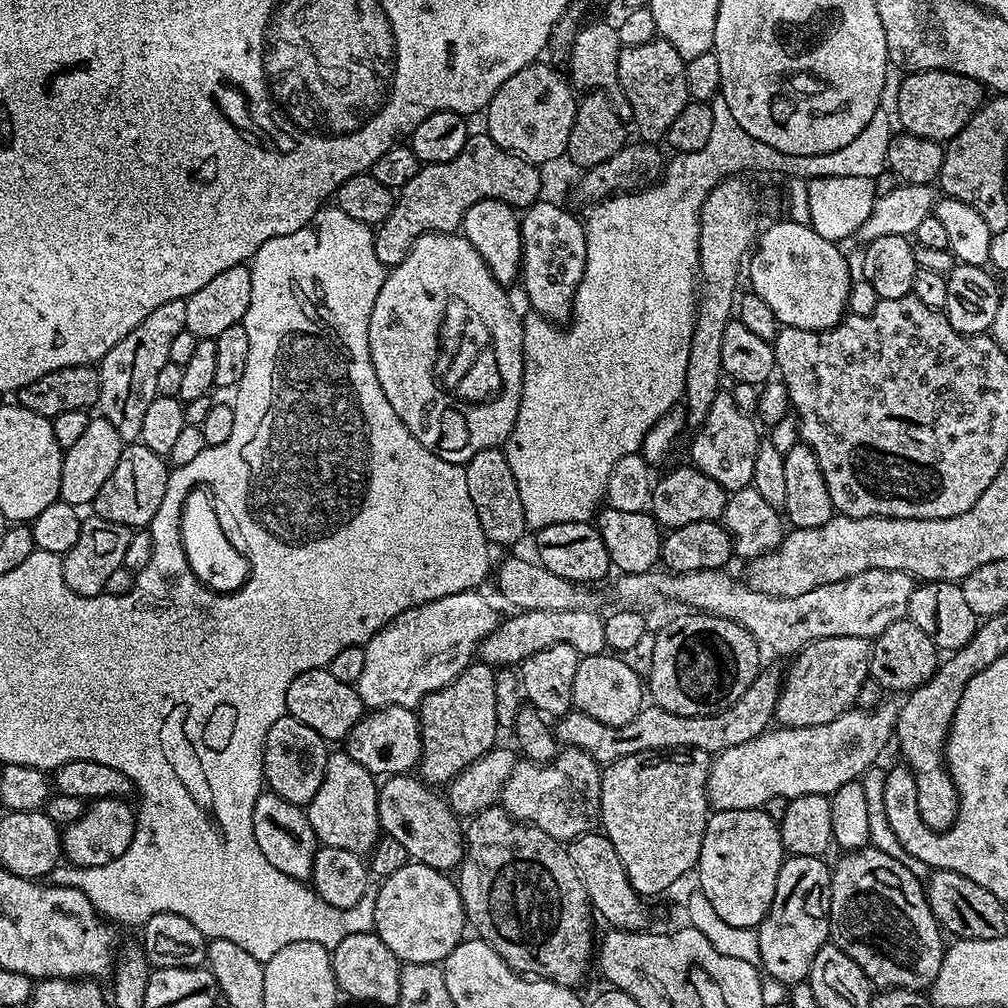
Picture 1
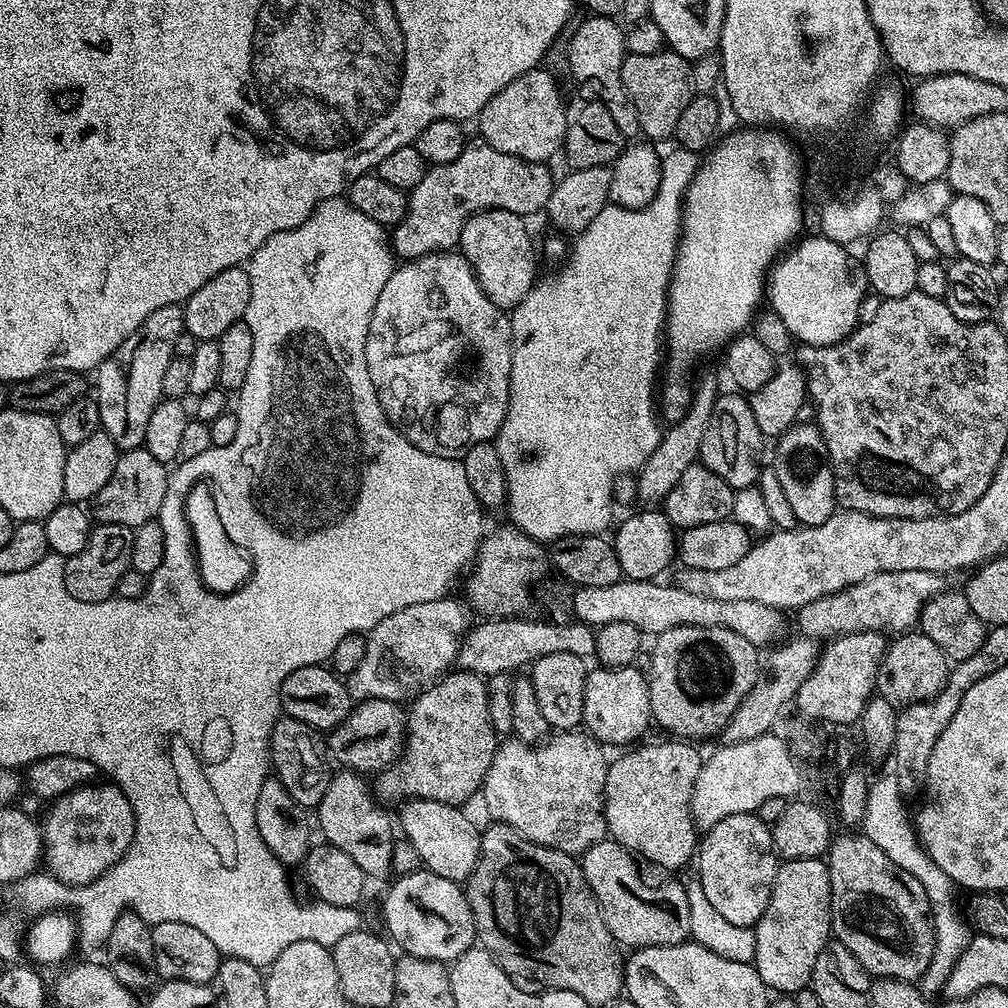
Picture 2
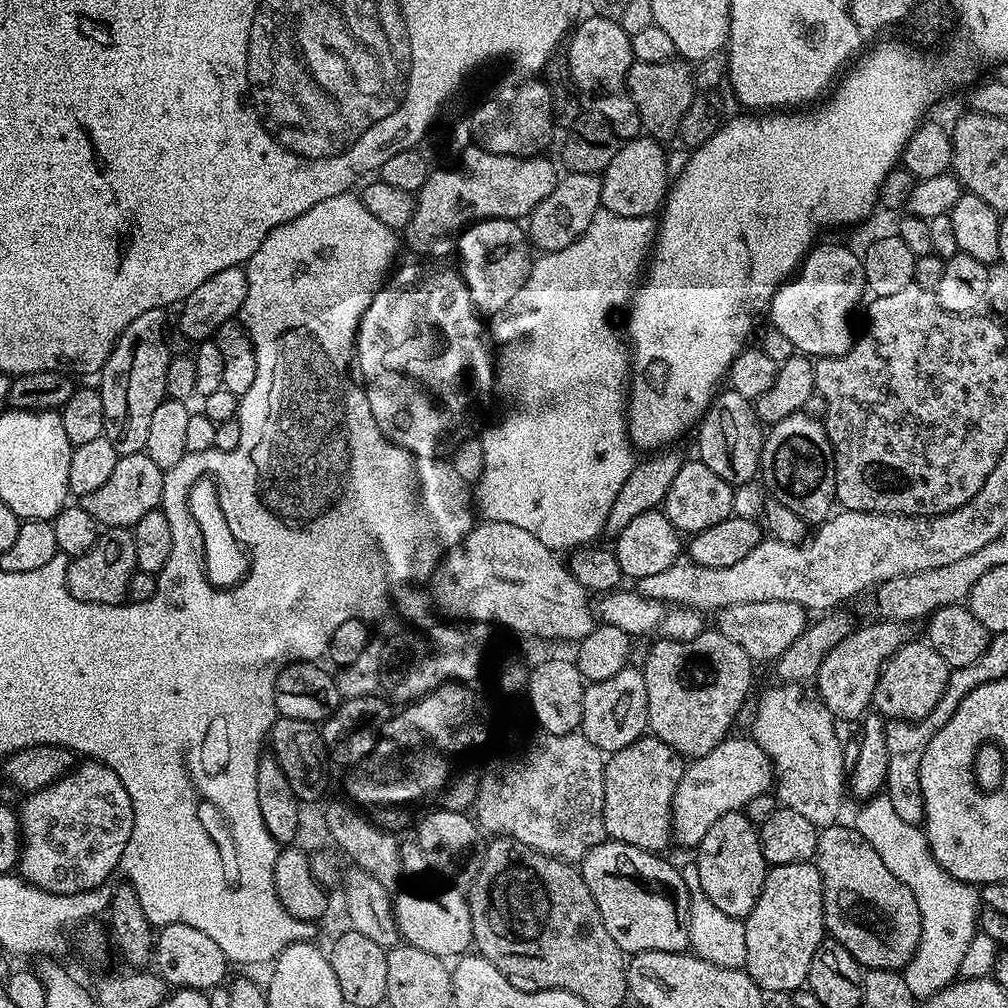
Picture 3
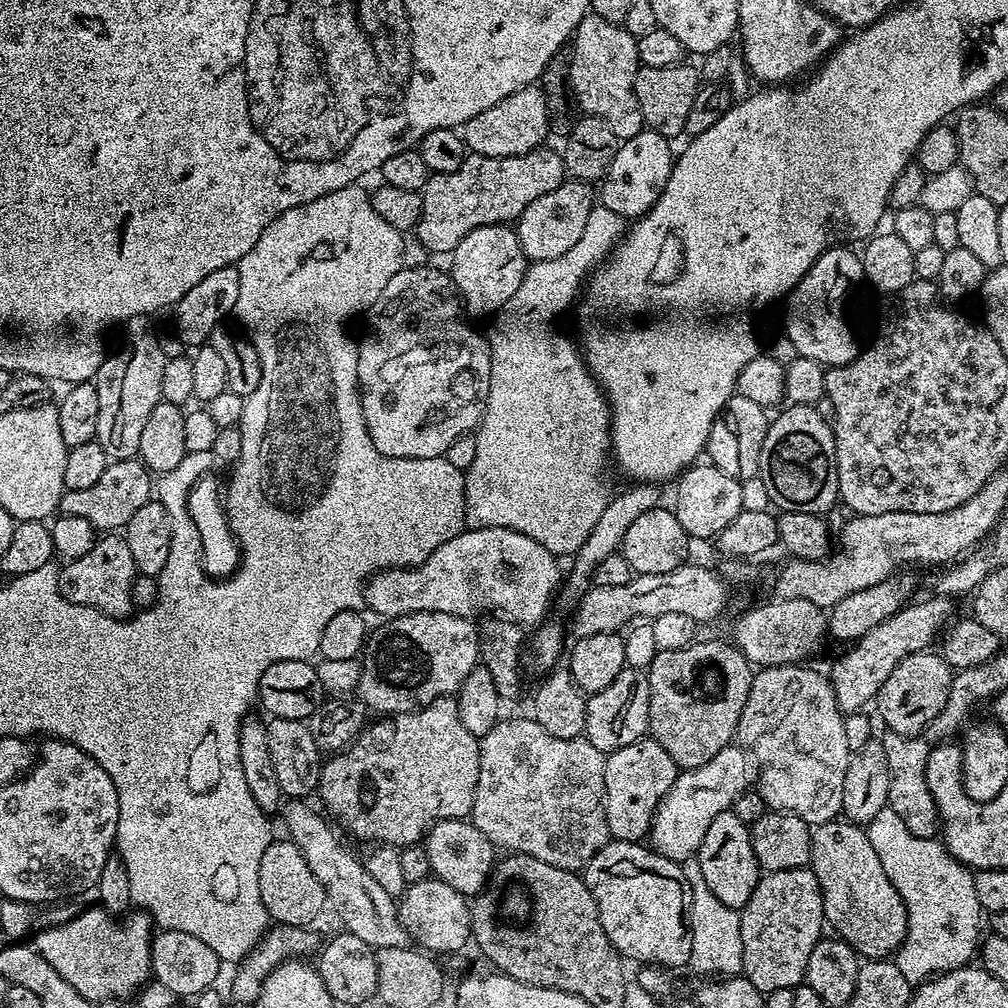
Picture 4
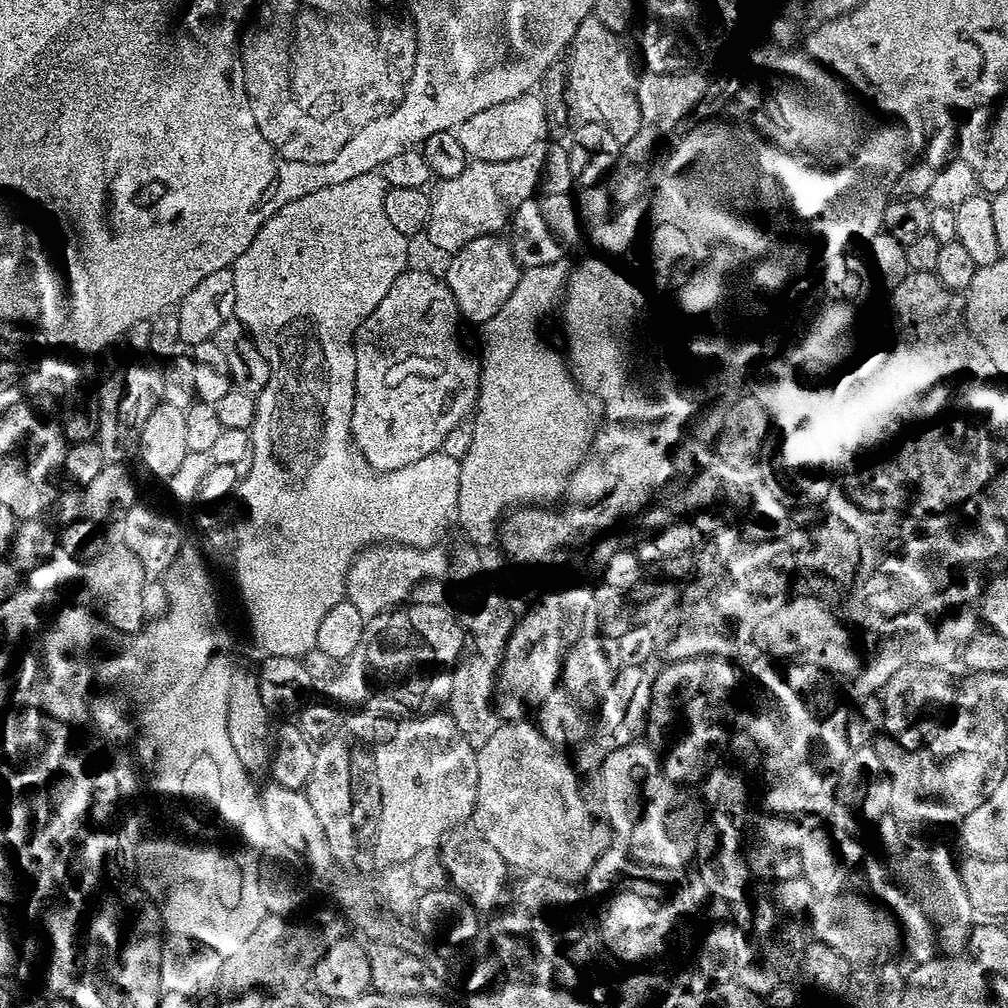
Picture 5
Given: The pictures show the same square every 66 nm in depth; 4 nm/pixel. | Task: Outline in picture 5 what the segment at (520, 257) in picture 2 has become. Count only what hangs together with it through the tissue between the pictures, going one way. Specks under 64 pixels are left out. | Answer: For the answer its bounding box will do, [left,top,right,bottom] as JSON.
[442,235,522,326]

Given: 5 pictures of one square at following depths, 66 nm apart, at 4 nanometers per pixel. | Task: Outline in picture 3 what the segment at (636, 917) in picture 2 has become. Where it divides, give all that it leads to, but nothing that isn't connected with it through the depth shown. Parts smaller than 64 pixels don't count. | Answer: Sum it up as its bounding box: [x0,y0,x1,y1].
[578,838,690,954]

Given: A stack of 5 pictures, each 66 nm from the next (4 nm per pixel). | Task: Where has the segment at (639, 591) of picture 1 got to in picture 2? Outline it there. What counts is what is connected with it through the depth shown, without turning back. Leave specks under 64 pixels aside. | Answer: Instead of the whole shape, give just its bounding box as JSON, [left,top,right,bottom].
[798,570,949,638]

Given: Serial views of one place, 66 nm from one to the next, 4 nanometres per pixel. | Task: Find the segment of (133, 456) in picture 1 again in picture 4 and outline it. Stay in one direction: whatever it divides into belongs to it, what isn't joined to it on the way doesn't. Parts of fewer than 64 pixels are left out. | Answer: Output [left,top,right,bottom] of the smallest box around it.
[59,459,154,530]

